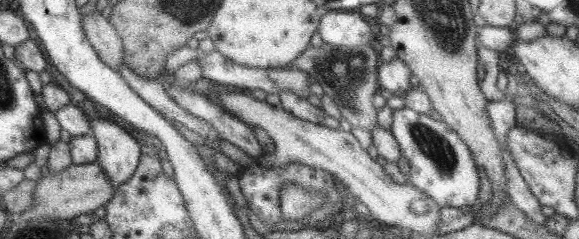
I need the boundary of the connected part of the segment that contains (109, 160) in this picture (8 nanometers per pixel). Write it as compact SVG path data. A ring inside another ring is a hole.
M97 119L91 122L92 133L98 141L98 164L111 180L113 187L119 187L134 174L142 156L139 143L113 121Z

